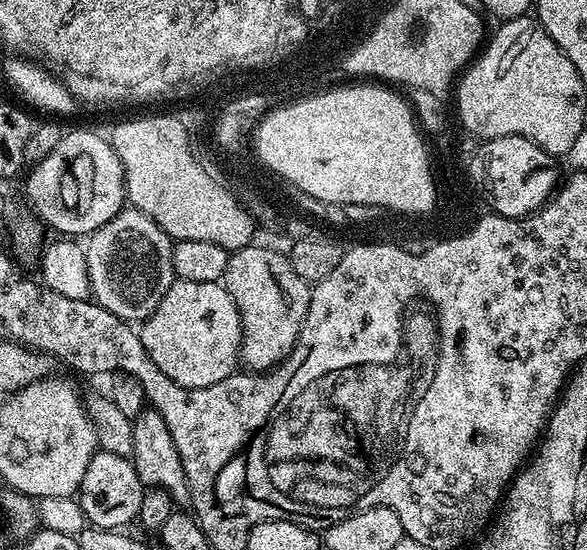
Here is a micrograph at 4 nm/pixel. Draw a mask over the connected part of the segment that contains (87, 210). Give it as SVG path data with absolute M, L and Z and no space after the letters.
M88 129L65 132L58 147L54 147L50 155L35 162L27 173L28 182L24 185L24 193L32 204L31 212L49 230L57 229L60 232L57 234L91 235L125 208L122 163L107 136L100 134L99 137Z

